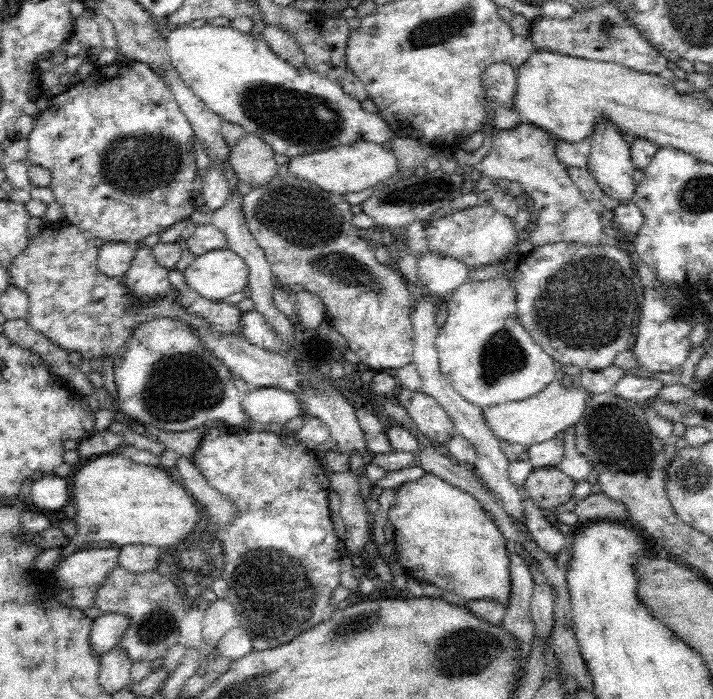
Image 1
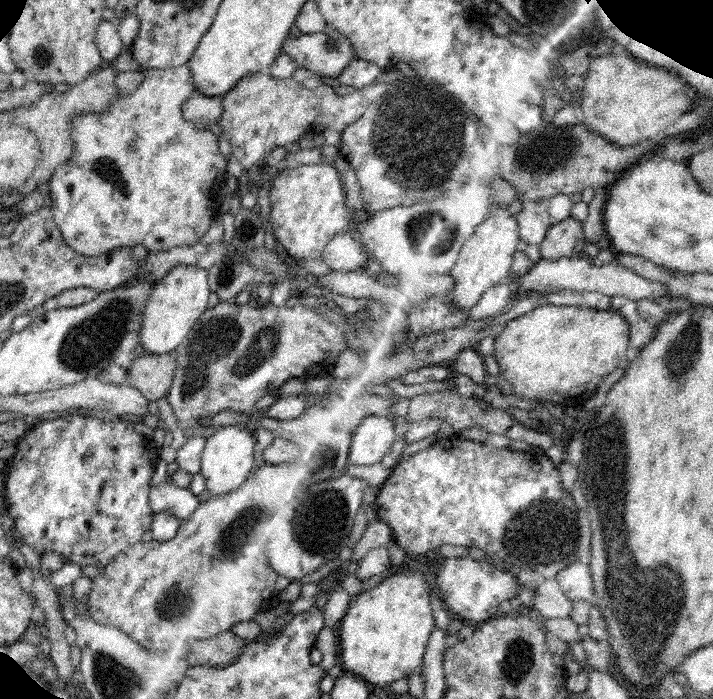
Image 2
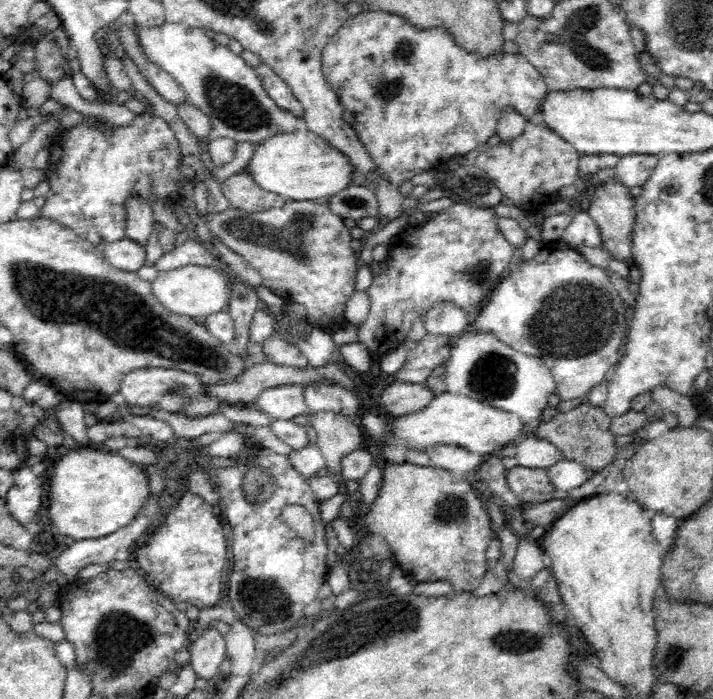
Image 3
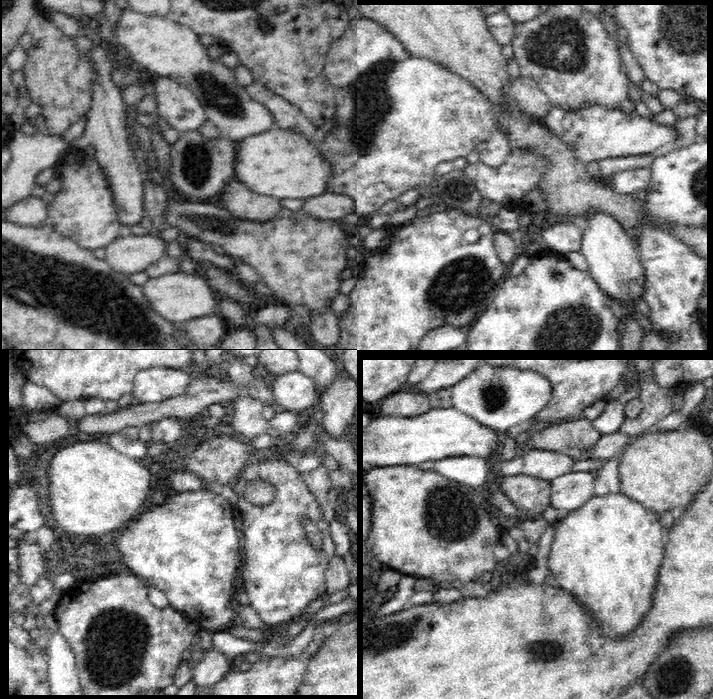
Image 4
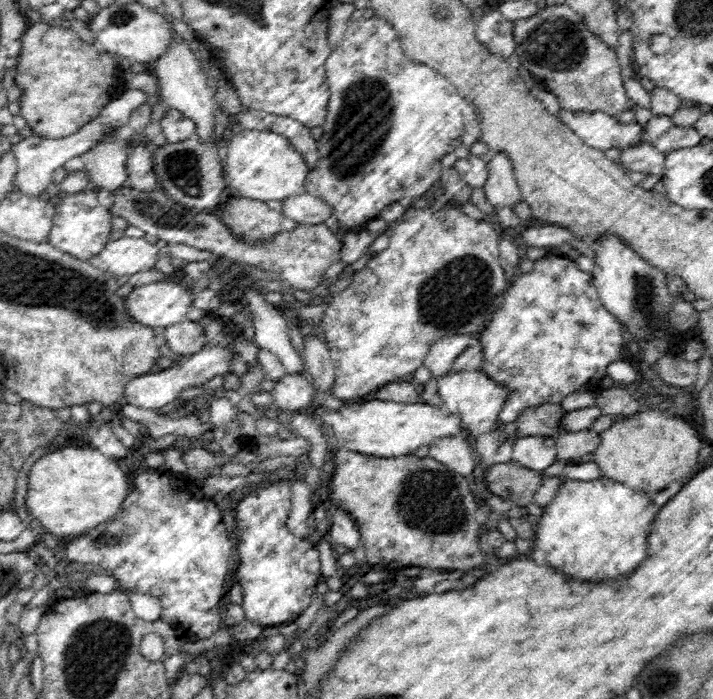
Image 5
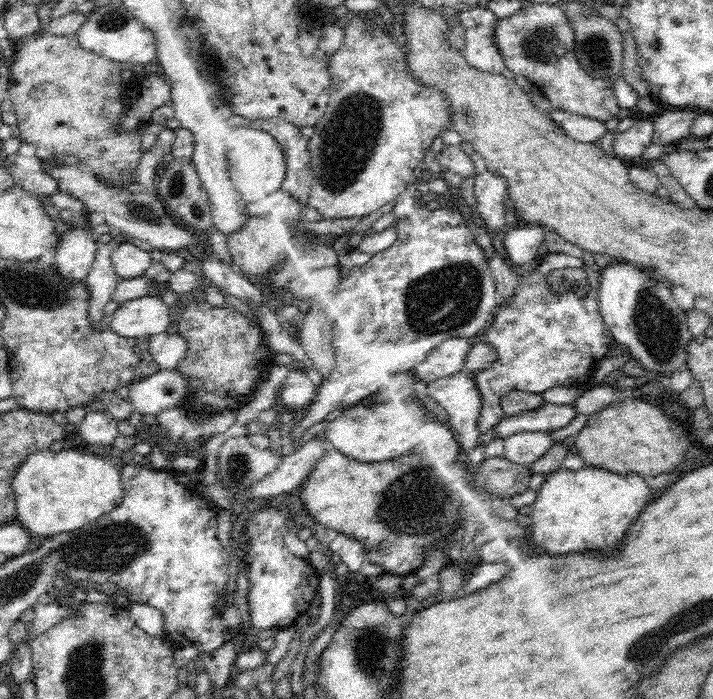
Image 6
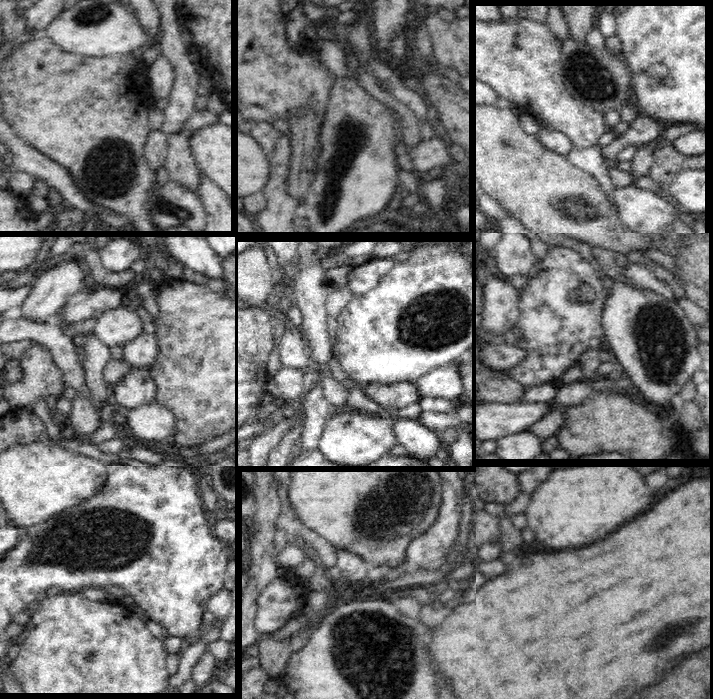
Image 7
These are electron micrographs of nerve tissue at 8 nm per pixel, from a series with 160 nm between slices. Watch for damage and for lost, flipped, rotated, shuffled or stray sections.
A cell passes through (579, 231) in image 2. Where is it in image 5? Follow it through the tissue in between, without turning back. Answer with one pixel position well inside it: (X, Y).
(518, 484)

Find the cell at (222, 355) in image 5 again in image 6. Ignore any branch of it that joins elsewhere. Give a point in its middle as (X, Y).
(166, 390)

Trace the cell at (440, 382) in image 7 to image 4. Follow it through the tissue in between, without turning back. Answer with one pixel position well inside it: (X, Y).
(445, 338)

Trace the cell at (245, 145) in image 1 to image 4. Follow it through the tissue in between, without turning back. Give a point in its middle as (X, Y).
(241, 204)

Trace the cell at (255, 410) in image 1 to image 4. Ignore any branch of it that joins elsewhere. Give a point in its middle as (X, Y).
(294, 391)

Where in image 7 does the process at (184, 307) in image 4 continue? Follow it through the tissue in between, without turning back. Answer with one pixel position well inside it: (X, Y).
(116, 328)

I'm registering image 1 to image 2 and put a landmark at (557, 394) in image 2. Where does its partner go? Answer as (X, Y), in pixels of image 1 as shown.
(400, 548)

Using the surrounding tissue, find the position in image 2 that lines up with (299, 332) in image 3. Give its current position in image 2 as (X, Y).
(313, 398)

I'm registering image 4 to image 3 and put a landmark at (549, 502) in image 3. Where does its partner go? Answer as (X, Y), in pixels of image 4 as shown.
(555, 512)

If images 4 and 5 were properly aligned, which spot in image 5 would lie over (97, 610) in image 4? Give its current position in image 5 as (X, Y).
(88, 614)

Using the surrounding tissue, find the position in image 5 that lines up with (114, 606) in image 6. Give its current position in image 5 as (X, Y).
(111, 601)

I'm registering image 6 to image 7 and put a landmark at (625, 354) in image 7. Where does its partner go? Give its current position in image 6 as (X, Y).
(627, 357)

